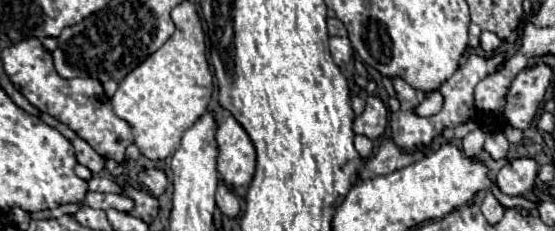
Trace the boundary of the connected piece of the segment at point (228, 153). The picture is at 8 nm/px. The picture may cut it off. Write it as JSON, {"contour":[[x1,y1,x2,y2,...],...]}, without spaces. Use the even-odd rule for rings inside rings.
{"contour":[[227,116,217,130,217,170,229,186,249,186,257,166,255,146,245,132,245,128,233,118]]}

